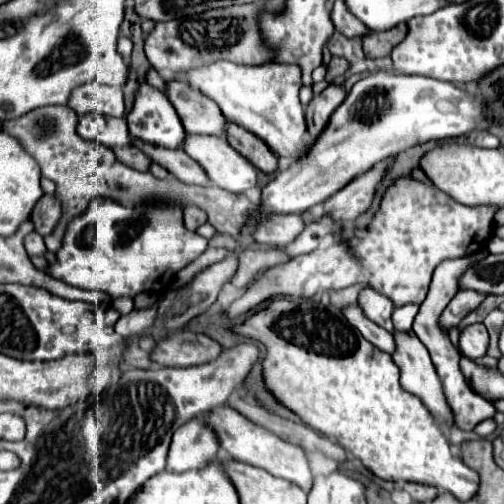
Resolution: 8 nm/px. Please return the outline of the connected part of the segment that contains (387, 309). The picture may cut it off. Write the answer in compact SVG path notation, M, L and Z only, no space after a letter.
M364 288L358 294L358 304L362 306L364 314L376 322L378 326L386 328L388 332L392 332L392 312L394 312L394 304L390 298L382 296L380 292L374 292L374 288Z

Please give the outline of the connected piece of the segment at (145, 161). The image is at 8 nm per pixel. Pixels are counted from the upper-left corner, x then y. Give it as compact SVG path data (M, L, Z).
M134 146L112 148L112 150L114 150L114 154L118 156L118 160L124 160L124 164L126 164L128 168L134 168L134 170L138 170L138 172L146 172L148 166L150 166L150 158L148 158L144 152L140 152L138 148L134 148Z

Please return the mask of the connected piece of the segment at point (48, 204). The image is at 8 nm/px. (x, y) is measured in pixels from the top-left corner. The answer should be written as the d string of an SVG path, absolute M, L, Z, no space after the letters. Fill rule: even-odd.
M48 194L48 196L42 196L36 206L34 206L34 212L32 212L32 220L34 220L34 226L36 226L36 232L46 236L54 230L56 222L60 220L62 216L62 206L60 202Z

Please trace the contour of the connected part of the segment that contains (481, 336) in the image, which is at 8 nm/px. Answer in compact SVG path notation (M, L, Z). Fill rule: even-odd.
M472 324L460 332L460 350L466 358L476 360L488 350L488 332L484 324Z

